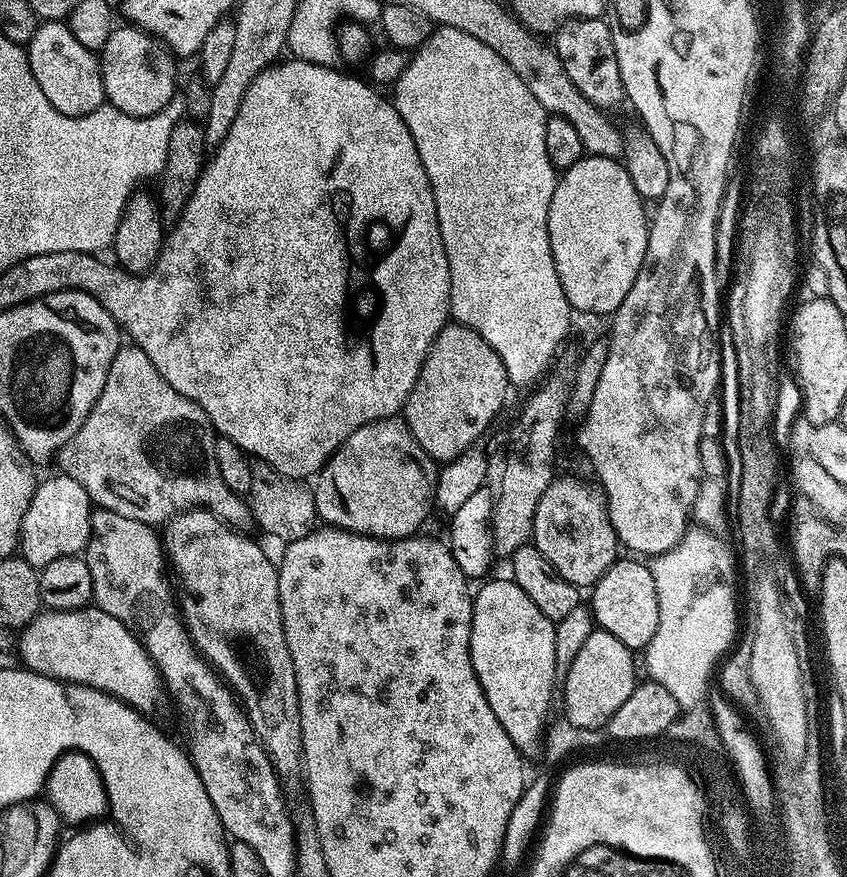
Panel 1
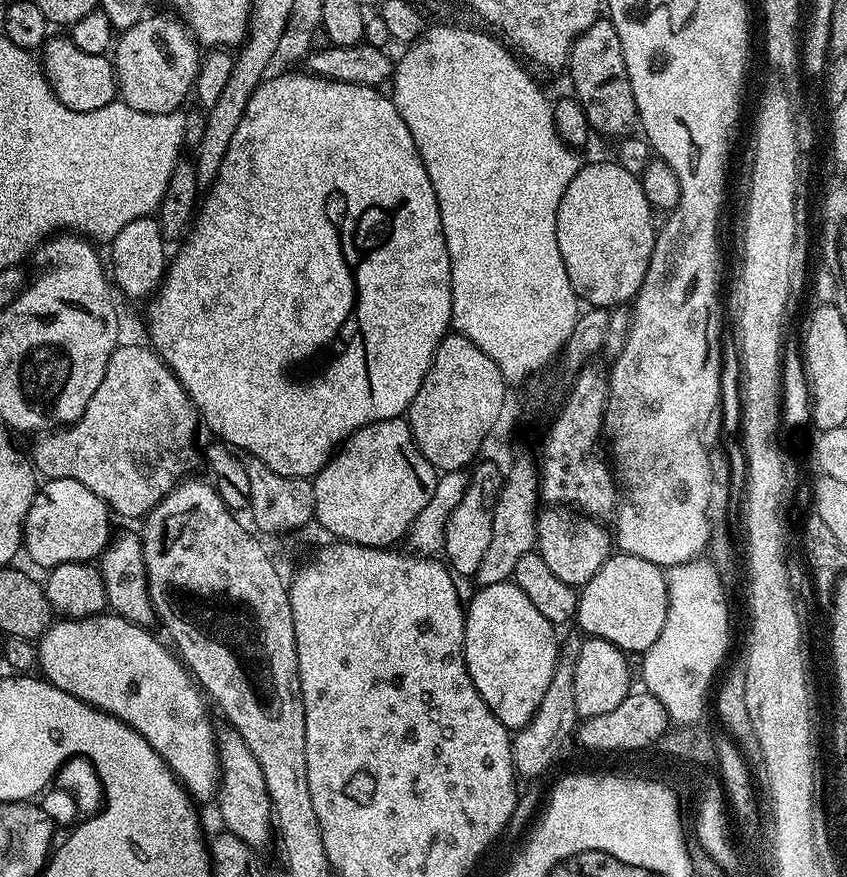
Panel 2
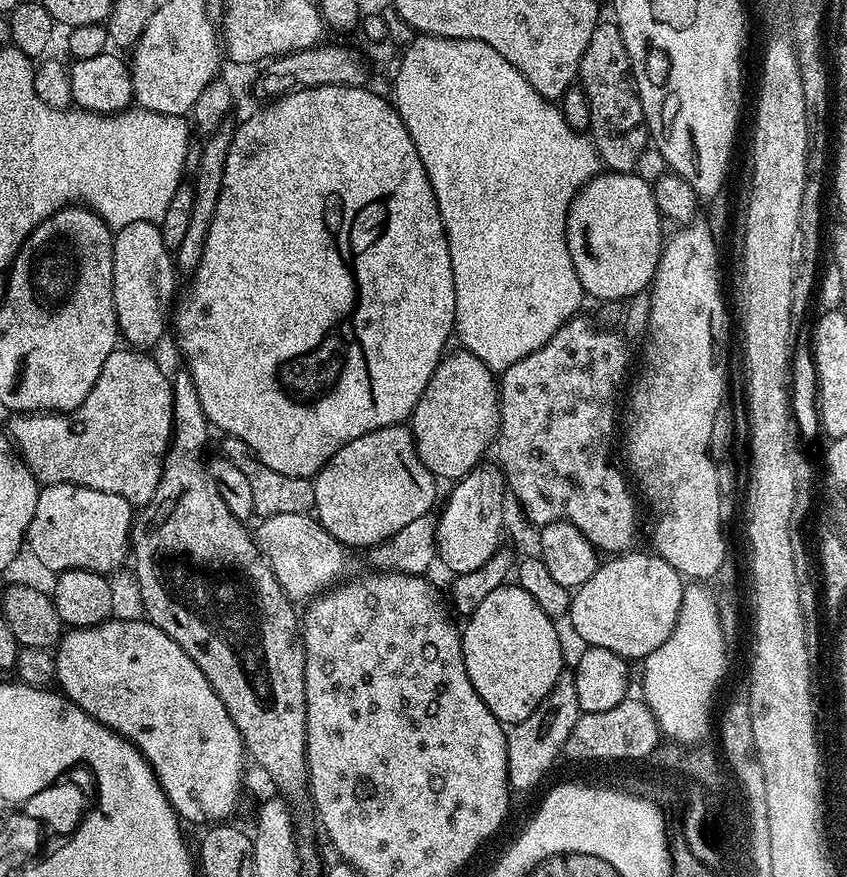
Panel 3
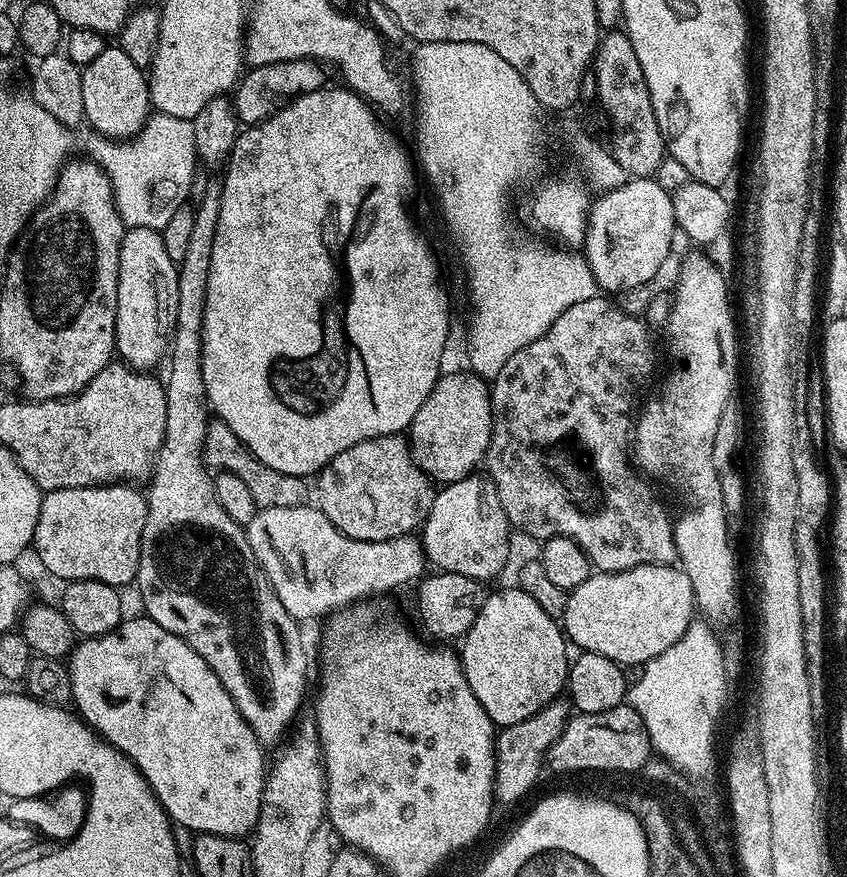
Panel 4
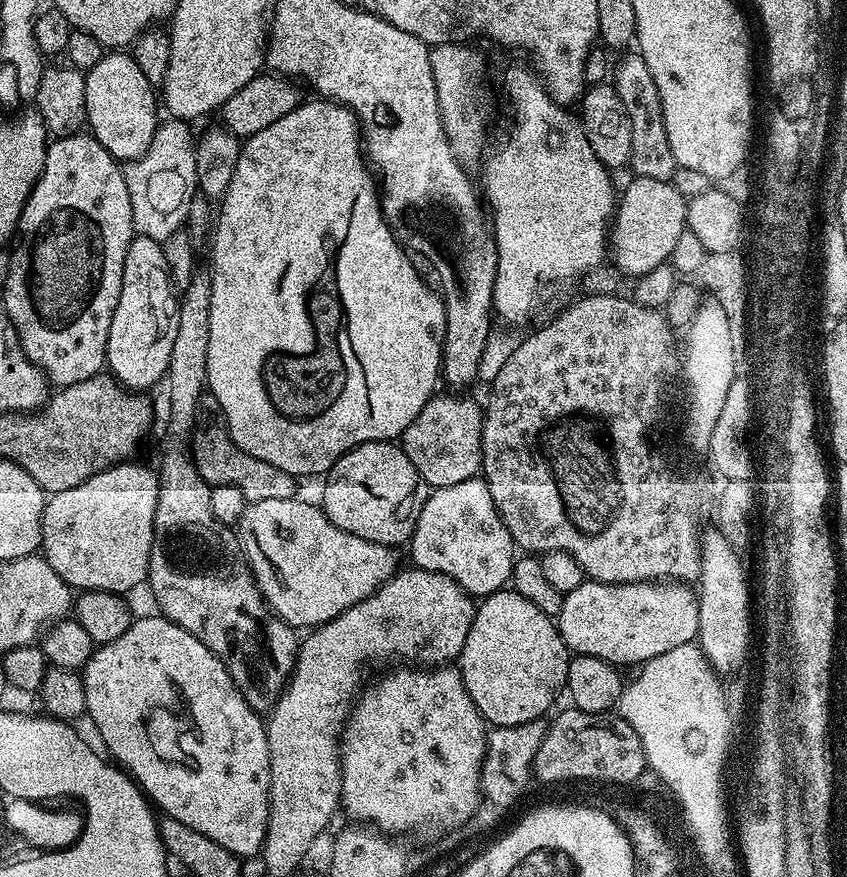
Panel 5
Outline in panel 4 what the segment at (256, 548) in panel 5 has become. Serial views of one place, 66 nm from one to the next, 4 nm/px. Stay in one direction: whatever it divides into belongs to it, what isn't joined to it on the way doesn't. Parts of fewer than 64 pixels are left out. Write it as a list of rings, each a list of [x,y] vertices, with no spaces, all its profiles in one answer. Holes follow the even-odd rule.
[[[305,502],[298,506],[262,508],[246,526],[250,550],[254,550],[256,560],[264,568],[270,586],[274,586],[278,602],[286,606],[286,610],[297,622],[316,620],[319,616],[324,618],[350,604],[364,602],[369,598],[380,598],[376,596],[383,592],[392,592],[403,584],[411,585],[425,575],[424,542],[419,535],[409,534],[382,542],[355,540],[339,532],[334,522],[330,522],[330,518],[322,514],[319,506],[312,505],[311,508],[310,505],[311,503]]]

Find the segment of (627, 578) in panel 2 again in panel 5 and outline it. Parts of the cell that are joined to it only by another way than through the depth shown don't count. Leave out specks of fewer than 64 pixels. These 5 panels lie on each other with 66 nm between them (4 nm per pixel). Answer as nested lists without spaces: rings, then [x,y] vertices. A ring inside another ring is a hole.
[[[585,579],[578,590],[564,593],[556,627],[569,653],[602,658],[608,664],[645,664],[648,660],[693,643],[700,635],[700,601],[684,582],[603,584]]]

